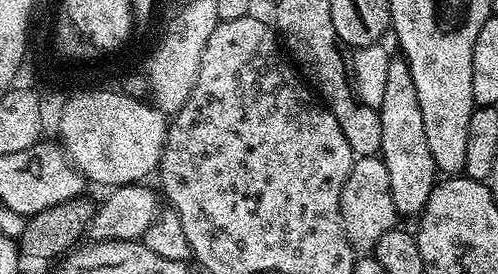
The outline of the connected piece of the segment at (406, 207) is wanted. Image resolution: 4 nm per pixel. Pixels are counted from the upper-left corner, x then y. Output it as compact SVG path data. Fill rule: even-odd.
M389 58L384 96L378 110L382 121L382 145L378 155L386 165L386 173L390 173L390 197L394 197L394 209L400 217L419 216L438 181L438 172L426 142L422 108L418 105L418 92L414 90L414 77L410 77L407 59Z

